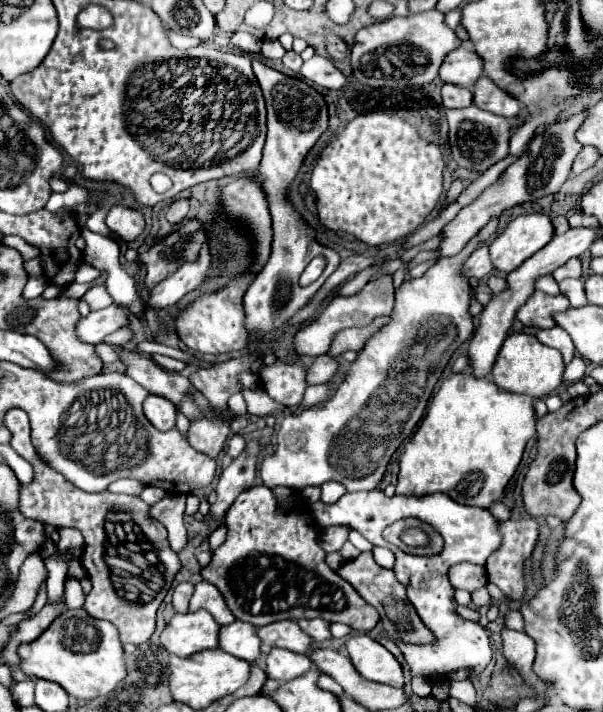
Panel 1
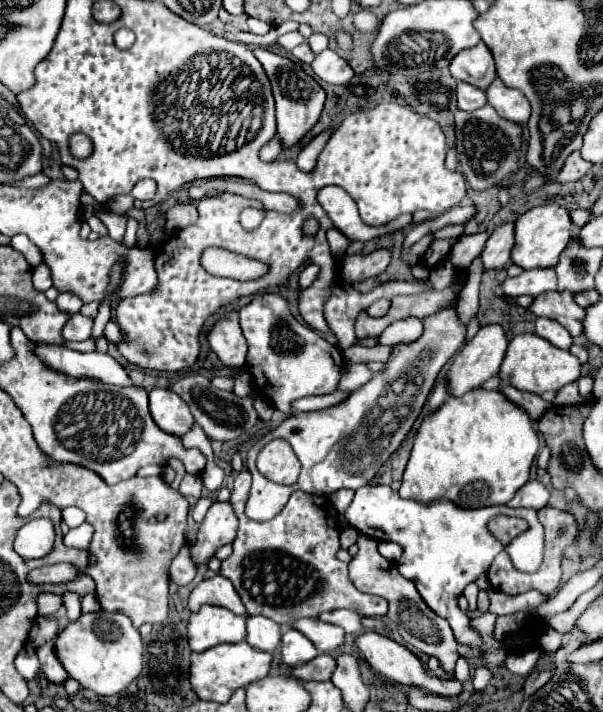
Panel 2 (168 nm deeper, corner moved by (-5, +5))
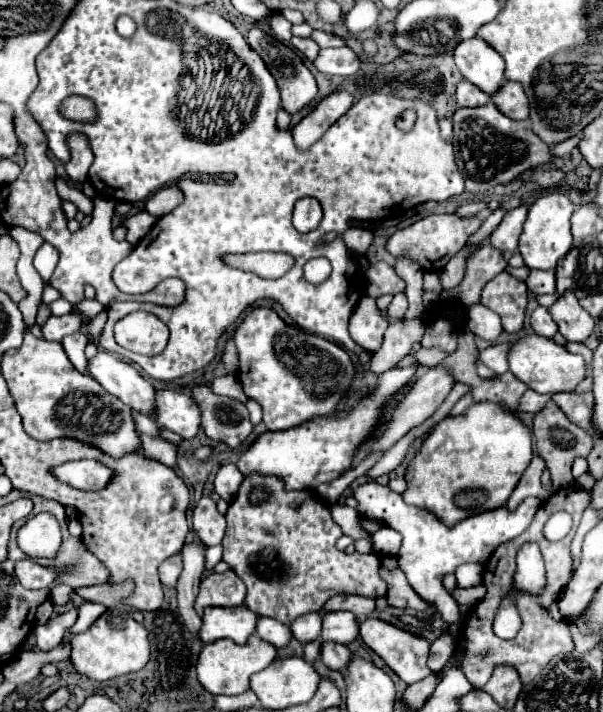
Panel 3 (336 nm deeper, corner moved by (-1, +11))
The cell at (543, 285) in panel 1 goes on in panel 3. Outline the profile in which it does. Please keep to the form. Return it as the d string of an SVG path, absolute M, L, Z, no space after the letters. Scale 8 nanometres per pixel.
M530 271L526 285L530 291L534 291L536 295L542 293L554 293L556 291L556 279L554 279L554 271Z

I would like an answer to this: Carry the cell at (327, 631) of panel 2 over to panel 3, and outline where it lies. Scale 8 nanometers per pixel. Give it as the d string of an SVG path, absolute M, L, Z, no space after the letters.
M334 611L324 615L322 639L324 641L338 641L342 645L350 645L358 639L358 619L350 611Z

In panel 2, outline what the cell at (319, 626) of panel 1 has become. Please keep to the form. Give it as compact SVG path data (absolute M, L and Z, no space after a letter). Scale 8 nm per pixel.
M346 609L328 611L328 613L318 615L318 619L324 623L332 623L332 625L342 627L344 633L360 633L362 631L362 625L360 625L362 615L354 615L354 611L346 611Z

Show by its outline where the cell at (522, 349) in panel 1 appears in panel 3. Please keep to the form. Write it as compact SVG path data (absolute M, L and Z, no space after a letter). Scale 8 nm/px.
M526 335L518 343L514 343L508 355L508 363L510 371L538 393L554 395L562 391L574 391L576 385L586 377L586 363L582 355L572 355L562 345L556 345L552 339L540 335Z

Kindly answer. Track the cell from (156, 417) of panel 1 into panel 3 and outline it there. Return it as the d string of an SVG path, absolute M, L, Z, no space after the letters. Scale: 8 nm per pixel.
M170 389L156 391L158 413L154 413L154 421L184 439L194 439L200 429L200 409L190 395L176 393Z

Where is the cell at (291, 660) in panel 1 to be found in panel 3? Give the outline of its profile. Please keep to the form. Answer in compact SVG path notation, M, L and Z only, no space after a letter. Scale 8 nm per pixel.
M324 609L320 611L314 611L314 613L306 613L302 617L298 617L298 621L294 621L294 625L290 625L292 629L292 635L306 643L306 641L314 641L320 637L322 633L322 617L324 617Z

